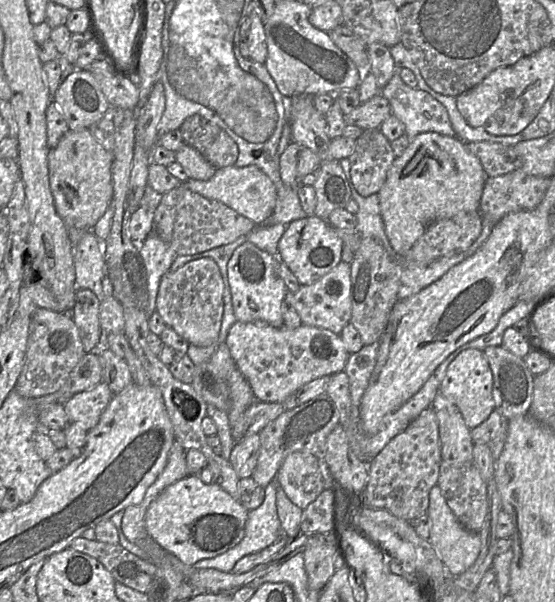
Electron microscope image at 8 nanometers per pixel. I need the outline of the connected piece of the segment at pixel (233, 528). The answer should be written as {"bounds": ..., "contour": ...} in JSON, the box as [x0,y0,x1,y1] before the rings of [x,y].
{"bounds":[147,475,248,566],"contour":[[[188,475],[168,486],[147,509],[148,534],[167,552],[193,566],[202,559],[217,557],[234,548],[245,534],[248,510],[217,484]]]}

